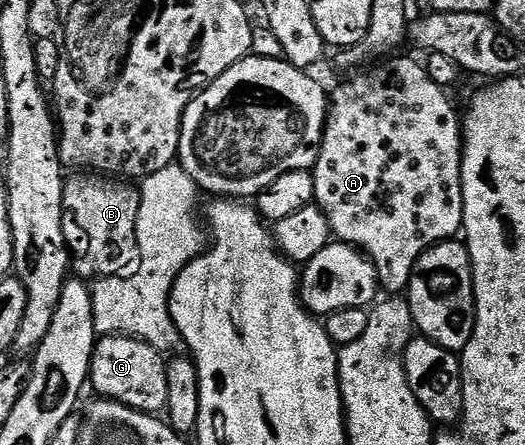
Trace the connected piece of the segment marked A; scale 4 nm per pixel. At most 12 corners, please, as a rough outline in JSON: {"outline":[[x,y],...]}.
{"outline":[[392,56],[330,90],[334,240],[399,295],[463,227],[463,127]]}

